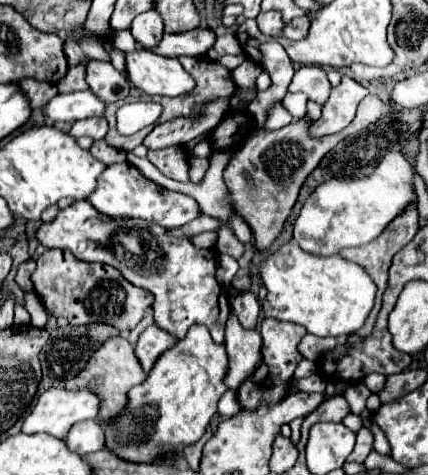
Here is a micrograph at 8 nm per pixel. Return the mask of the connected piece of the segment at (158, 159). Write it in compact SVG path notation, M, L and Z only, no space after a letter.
M169 147L169 149L161 149L161 151L151 151L147 155L147 159L169 179L175 181L187 181L187 157L185 157L185 149L183 147Z

